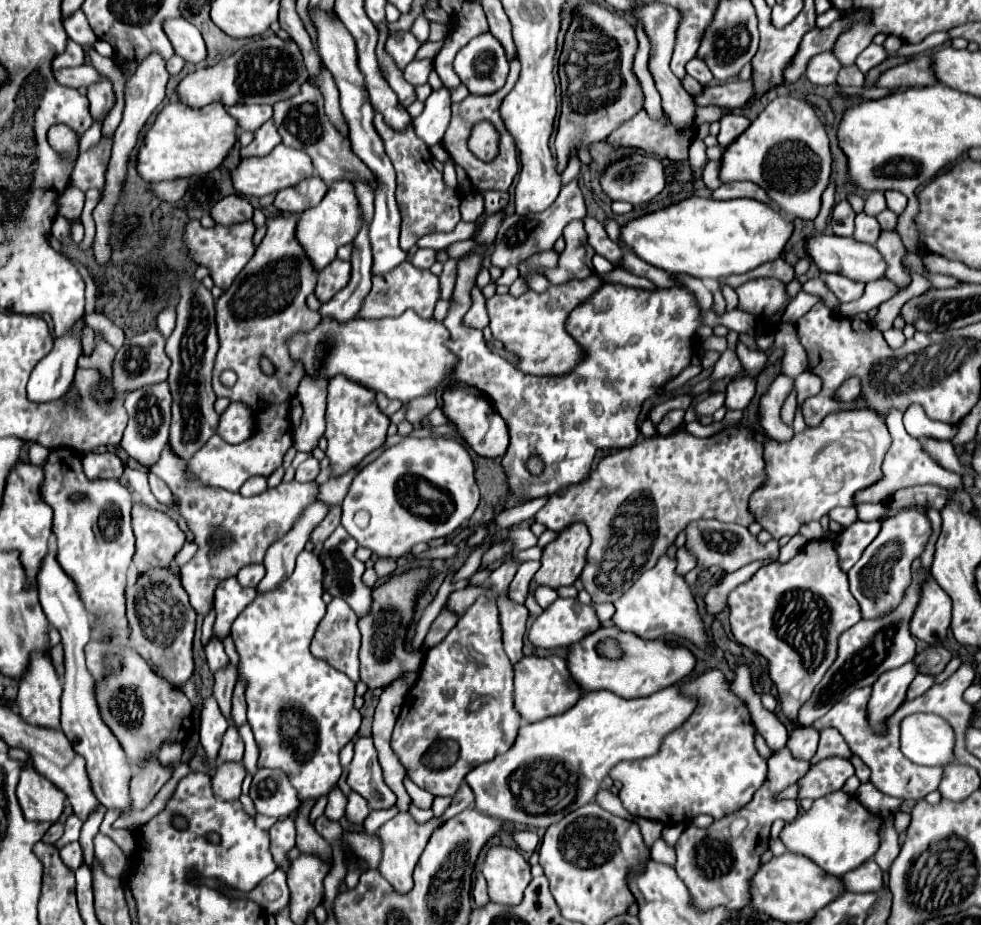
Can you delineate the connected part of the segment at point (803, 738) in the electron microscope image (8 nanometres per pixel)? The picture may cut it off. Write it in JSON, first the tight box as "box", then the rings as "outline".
{"box":[786,728,818,760],"outline":[[[796,728],[790,732],[786,748],[798,760],[810,760],[818,748],[818,732],[814,728]]]}

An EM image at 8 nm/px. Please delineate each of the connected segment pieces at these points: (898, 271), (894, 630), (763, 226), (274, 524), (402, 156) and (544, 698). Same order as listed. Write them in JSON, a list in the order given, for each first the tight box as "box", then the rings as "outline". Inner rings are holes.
[{"box":[886,264,912,290],"outline":[[[894,264],[892,268],[888,268],[888,270],[886,270],[886,278],[888,278],[890,282],[894,282],[900,290],[908,288],[908,286],[910,286],[910,282],[912,282],[912,278],[904,272],[902,264]]]},{"box":[798,568,928,726],"outline":[[[920,568],[918,572],[912,572],[912,582],[910,582],[902,602],[892,612],[884,614],[882,618],[860,620],[858,624],[854,624],[850,630],[846,630],[840,636],[840,648],[838,648],[836,662],[824,674],[822,682],[816,686],[814,694],[810,696],[806,706],[802,706],[802,710],[798,714],[798,720],[804,726],[810,726],[810,722],[824,716],[826,710],[830,710],[830,706],[838,698],[844,698],[846,694],[850,694],[850,690],[856,690],[862,686],[872,686],[882,672],[898,668],[914,658],[914,638],[910,634],[908,624],[912,620],[912,614],[914,614],[918,602],[920,602],[918,594],[926,580],[928,580],[928,572],[924,568]]]},{"box":[620,196,792,278],"outline":[[[690,196],[686,200],[680,200],[676,204],[670,204],[666,208],[660,208],[656,212],[644,214],[640,218],[630,220],[626,226],[620,228],[620,242],[624,242],[632,252],[642,258],[644,262],[672,274],[688,274],[694,278],[726,278],[730,274],[744,274],[746,270],[752,270],[754,266],[760,266],[762,262],[774,260],[782,254],[788,238],[792,234],[792,222],[786,222],[776,210],[770,210],[770,206],[762,202],[754,202],[750,198],[746,200],[714,200],[714,198],[700,198]]]},{"box":[150,446,318,616],"outline":[[[166,446],[162,458],[150,468],[150,472],[154,472],[168,484],[176,498],[180,516],[186,520],[196,538],[198,552],[188,564],[182,566],[182,586],[188,592],[194,610],[202,616],[206,616],[212,606],[214,586],[218,586],[222,578],[236,576],[242,566],[262,562],[268,546],[290,530],[298,514],[302,514],[302,510],[316,500],[318,492],[318,486],[314,482],[300,484],[296,480],[282,482],[276,488],[268,488],[266,492],[250,498],[244,498],[240,492],[218,488],[202,490],[202,486],[186,486],[186,462],[174,458],[170,446]],[[214,534],[218,534],[220,540],[212,538]]]},{"box":[374,114,460,252],"outline":[[[374,114],[374,128],[380,134],[384,142],[384,150],[388,158],[392,160],[392,166],[396,170],[396,202],[402,216],[400,226],[400,246],[404,252],[408,252],[418,238],[430,232],[450,232],[460,222],[460,192],[446,188],[442,172],[434,170],[432,166],[432,154],[422,138],[416,136],[414,126],[406,126],[406,130],[394,130],[390,128],[382,114]]]},{"box":[514,656,582,722],"outline":[[[524,656],[514,664],[514,708],[524,722],[538,722],[542,718],[562,714],[574,706],[582,694],[580,686],[570,678],[566,660],[560,656]]]}]

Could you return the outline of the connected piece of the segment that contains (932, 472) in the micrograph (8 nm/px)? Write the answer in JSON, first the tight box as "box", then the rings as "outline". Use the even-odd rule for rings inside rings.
{"box":[854,412,964,504],"outline":[[[890,412],[888,418],[886,418],[886,424],[888,424],[888,432],[892,436],[892,444],[886,452],[886,458],[882,462],[882,478],[856,492],[854,494],[854,504],[864,504],[864,502],[888,502],[896,490],[902,490],[902,488],[910,488],[910,486],[918,486],[918,484],[936,484],[940,488],[948,488],[948,490],[964,490],[964,484],[962,484],[962,476],[952,472],[952,470],[946,470],[942,468],[922,446],[916,438],[910,438],[904,430],[904,424],[902,424],[902,414],[900,412]]]}

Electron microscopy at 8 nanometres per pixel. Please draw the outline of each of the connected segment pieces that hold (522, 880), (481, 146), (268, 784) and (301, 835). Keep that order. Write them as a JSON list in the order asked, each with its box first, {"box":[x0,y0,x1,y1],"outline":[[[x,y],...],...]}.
[{"box":[482,846,530,906],"outline":[[[492,846],[486,854],[482,876],[488,884],[488,896],[502,906],[518,906],[530,876],[530,866],[516,848]]]},{"box":[468,120,498,162],"outline":[[[482,120],[482,122],[476,122],[472,126],[468,150],[476,158],[482,158],[484,162],[490,162],[496,158],[496,154],[498,154],[498,132],[496,132],[492,122]]]},{"box":[250,768,300,816],"outline":[[[260,768],[250,786],[250,798],[254,800],[256,812],[266,816],[286,816],[300,806],[296,788],[290,784],[282,770]]]},{"box":[296,800,332,860],"outline":[[[304,800],[300,806],[300,814],[296,814],[296,846],[300,852],[318,854],[326,860],[332,860],[332,850],[328,842],[314,830],[310,824],[310,810],[316,804],[316,800]]]}]

